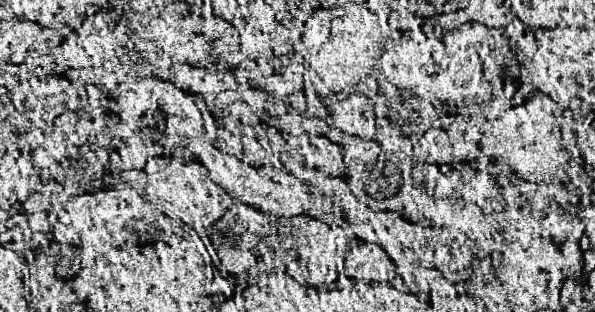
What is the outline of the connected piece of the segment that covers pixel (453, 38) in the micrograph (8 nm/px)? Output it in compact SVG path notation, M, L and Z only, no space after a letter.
M465 21L461 27L453 31L441 31L441 29L427 29L427 27L417 27L413 31L407 31L401 35L401 39L383 53L379 61L379 71L393 83L393 87L401 91L411 91L413 95L425 99L439 115L445 117L461 117L465 113L477 113L481 115L489 103L491 103L491 85L483 79L481 75L481 59L477 55L479 41L487 39L489 27L477 21Z

